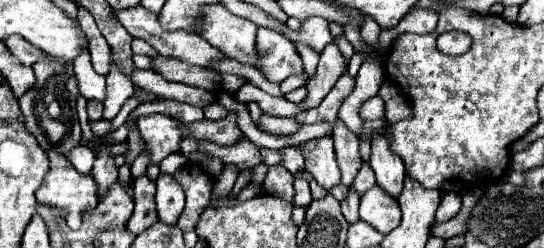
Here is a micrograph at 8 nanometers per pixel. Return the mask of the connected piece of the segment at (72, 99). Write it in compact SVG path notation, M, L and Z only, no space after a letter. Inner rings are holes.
M43 54L33 64L33 72L37 78L35 86L29 88L19 98L19 108L25 116L25 128L35 136L37 144L45 152L53 150L53 152L65 156L67 152L71 152L75 146L81 144L81 128L79 128L79 118L77 118L77 96L79 96L77 78L73 74L67 74L67 64L53 58L51 54ZM51 104L59 104L59 108L61 108L57 118L47 114L47 108Z

